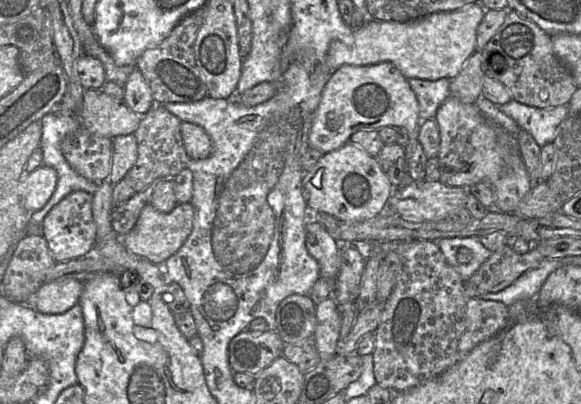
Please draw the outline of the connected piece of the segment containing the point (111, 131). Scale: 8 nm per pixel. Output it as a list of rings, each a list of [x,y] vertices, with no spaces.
[[[101,89],[84,90],[77,118],[91,133],[110,139],[134,134],[141,121],[124,102],[117,102]]]

